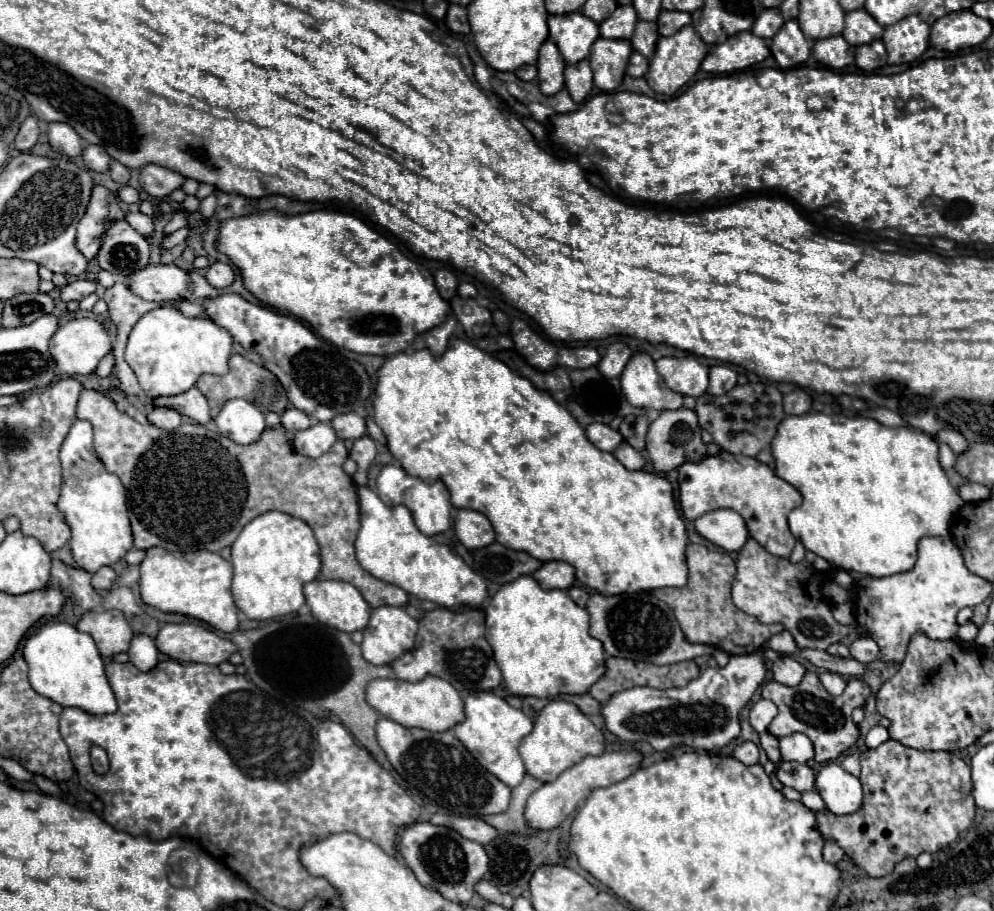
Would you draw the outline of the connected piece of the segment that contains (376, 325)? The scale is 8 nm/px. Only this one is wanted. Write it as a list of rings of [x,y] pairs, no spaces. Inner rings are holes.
[[[266,210],[228,218],[220,222],[216,250],[232,260],[242,274],[244,288],[260,302],[292,314],[310,324],[324,340],[356,354],[392,356],[404,352],[416,334],[428,330],[428,326],[436,326],[450,310],[448,302],[440,298],[432,274],[422,264],[402,256],[390,240],[352,214],[314,210],[288,216],[278,210]]]

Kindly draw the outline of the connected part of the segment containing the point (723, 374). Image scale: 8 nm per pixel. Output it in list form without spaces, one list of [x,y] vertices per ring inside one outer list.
[[[712,366],[710,368],[710,386],[708,386],[708,394],[712,396],[722,396],[728,390],[732,390],[736,386],[736,372],[730,370],[728,366]]]

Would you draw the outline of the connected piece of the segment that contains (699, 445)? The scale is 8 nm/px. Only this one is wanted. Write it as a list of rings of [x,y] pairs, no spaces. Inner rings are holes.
[[[688,408],[678,410],[662,410],[660,416],[650,422],[646,434],[646,452],[658,472],[668,472],[684,462],[700,462],[706,456],[706,446],[700,438],[700,426],[696,422],[696,412]]]

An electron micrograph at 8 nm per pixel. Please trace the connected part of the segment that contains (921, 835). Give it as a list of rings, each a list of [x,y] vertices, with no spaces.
[[[886,740],[878,748],[870,748],[860,754],[862,774],[860,784],[864,790],[862,806],[854,814],[836,816],[828,810],[814,812],[816,824],[814,828],[820,832],[824,840],[834,840],[850,862],[862,868],[870,878],[882,878],[892,874],[894,866],[912,856],[916,858],[922,852],[938,852],[946,848],[950,842],[958,838],[962,830],[966,830],[976,816],[976,802],[972,796],[972,778],[970,766],[952,752],[926,752],[902,746],[896,740]]]

